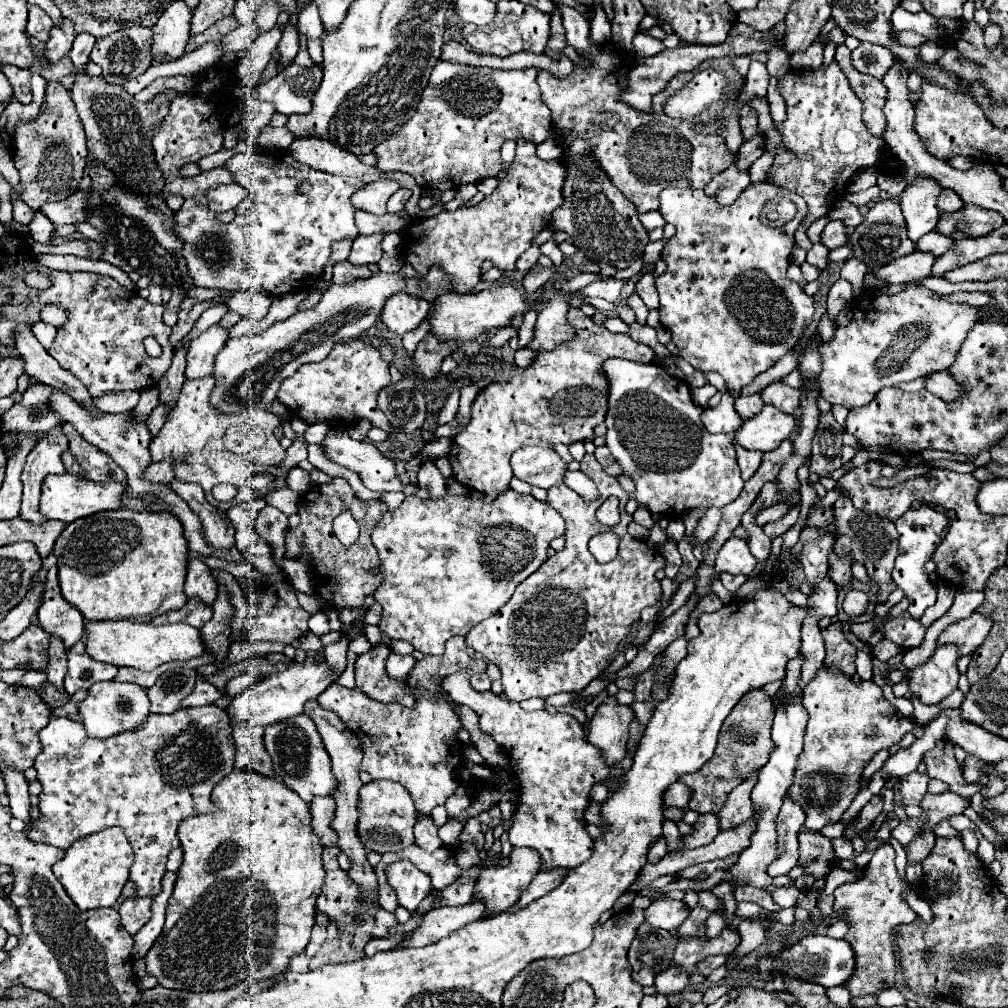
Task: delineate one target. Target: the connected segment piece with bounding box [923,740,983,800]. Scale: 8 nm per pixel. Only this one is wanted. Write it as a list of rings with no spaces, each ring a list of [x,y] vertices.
[[[939,740],[937,746],[923,756],[923,760],[927,764],[927,774],[931,778],[947,782],[949,790],[963,796],[965,800],[969,800],[973,794],[981,792],[983,784],[965,782],[965,778],[963,778],[963,774],[959,770],[959,762],[957,762],[957,758],[953,754],[953,746],[949,744],[949,740]]]

